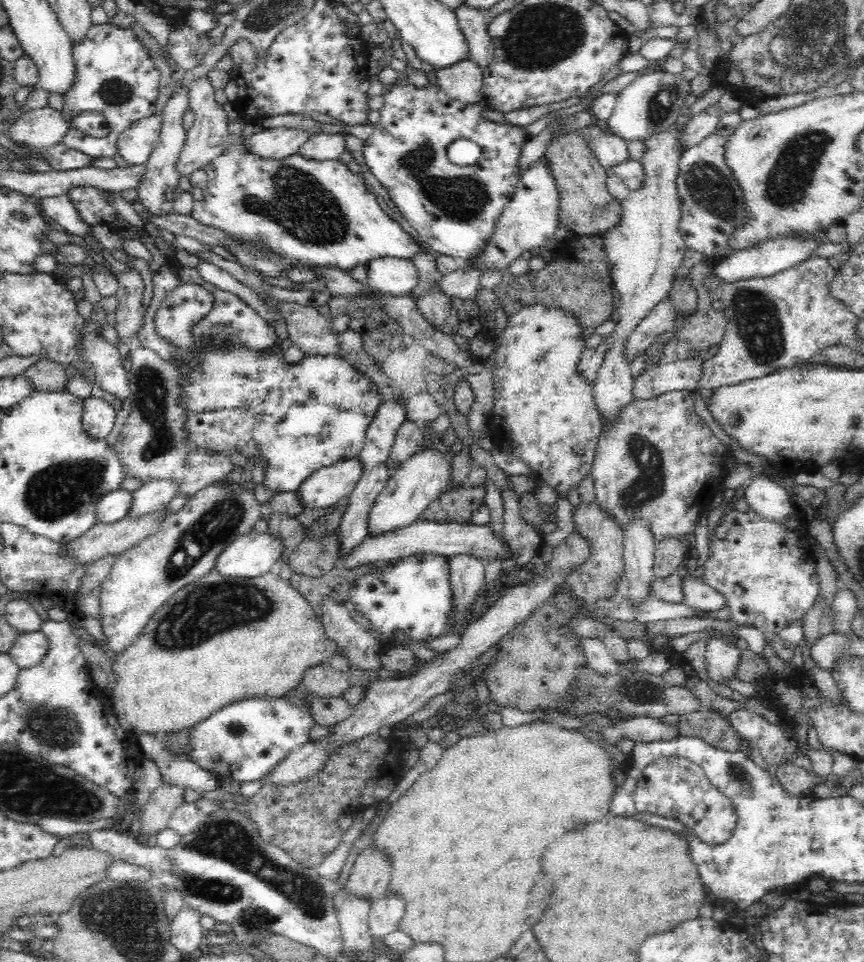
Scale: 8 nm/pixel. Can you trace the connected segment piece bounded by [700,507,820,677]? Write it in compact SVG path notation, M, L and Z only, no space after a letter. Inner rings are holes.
M732 507L732 512L728 512L726 516L722 517L719 520L718 526L714 528L714 532L710 534L710 540L708 540L708 558L704 560L704 564L702 564L702 576L700 576L700 582L702 584L706 584L714 588L720 592L720 594L726 597L726 602L729 608L731 619L742 626L751 626L757 628L759 631L764 631L764 635L766 635L766 643L768 643L768 648L762 652L762 658L766 660L768 663L768 668L770 668L770 672L775 674L775 676L784 676L792 674L794 669L788 665L788 663L784 662L776 653L774 652L774 647L772 647L772 642L774 641L774 636L778 634L788 623L791 623L793 620L802 619L806 614L806 611L809 608L812 608L818 593L820 592L819 587L819 576L815 567L815 559L817 553L812 553L812 548L808 545L804 545L804 542L809 543L809 534L808 534L808 526L810 520L806 521L806 517L804 517L804 513L798 510L797 507L794 507L792 512L782 521L778 523L778 521L768 519L766 515L760 515L752 507L748 508L746 512L739 512L737 509Z

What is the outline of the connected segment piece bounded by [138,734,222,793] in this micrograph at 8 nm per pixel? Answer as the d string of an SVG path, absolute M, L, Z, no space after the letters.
M140 735L139 746L145 759L152 760L162 774L163 783L180 783L192 792L214 792L222 788L221 780L184 756L172 756L156 736Z

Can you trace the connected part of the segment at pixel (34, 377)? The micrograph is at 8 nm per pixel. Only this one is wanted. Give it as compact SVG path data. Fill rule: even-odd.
M39 360L30 368L26 368L23 375L34 389L42 391L67 390L66 380L68 380L68 376L58 365L51 364L50 361Z

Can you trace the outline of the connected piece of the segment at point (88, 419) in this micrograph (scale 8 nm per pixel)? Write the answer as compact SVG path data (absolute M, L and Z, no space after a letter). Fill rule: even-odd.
M93 394L83 399L82 425L94 438L105 439L114 424L116 424L116 410L106 401Z

